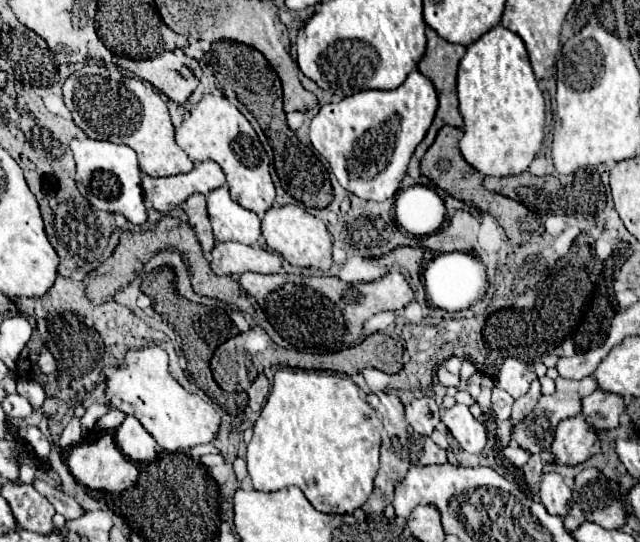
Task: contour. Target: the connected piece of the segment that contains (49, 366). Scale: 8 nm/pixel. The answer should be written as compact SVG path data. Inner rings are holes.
M45 343L41 349L39 349L39 367L45 375L57 375L57 361L53 357L53 351L49 349L49 345Z

